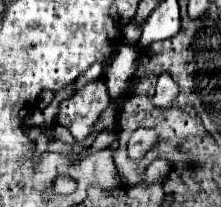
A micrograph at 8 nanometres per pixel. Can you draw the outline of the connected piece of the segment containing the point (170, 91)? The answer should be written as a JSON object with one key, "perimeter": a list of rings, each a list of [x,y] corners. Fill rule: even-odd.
{"perimeter":[[[159,74],[157,80],[157,92],[153,96],[153,104],[159,108],[169,106],[177,98],[177,84],[171,80],[169,74]]]}

